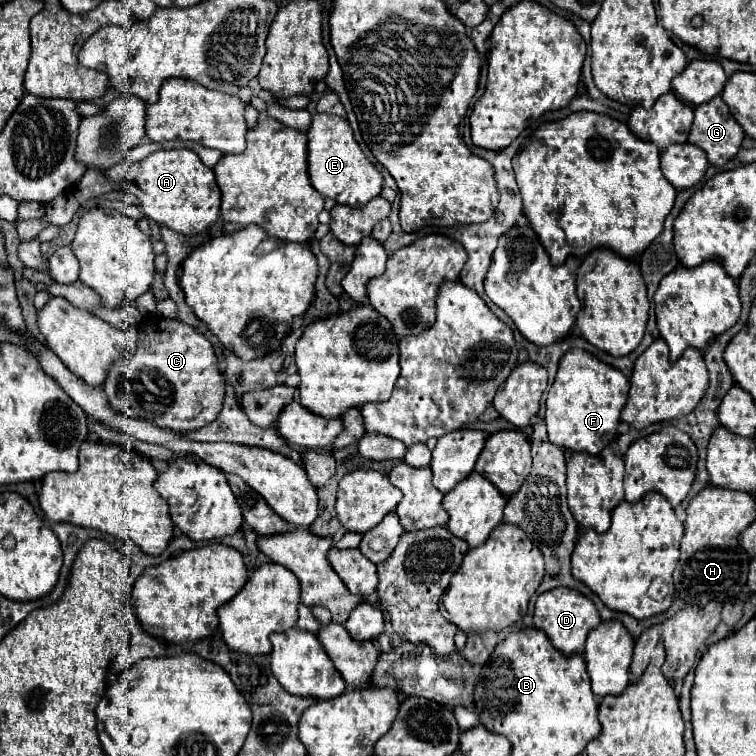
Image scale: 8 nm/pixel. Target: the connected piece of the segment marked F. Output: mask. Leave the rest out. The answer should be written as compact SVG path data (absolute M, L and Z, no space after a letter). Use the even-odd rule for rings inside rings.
M585 349L567 351L557 369L557 377L547 393L547 433L549 439L571 451L601 453L603 447L611 445L617 437L617 425L621 409L627 401L629 379L619 369L603 363Z

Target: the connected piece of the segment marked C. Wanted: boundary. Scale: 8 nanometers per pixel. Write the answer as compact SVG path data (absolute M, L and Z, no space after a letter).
M157 319L151 325L149 333L145 327L139 329L137 351L129 359L115 361L109 367L101 389L107 397L107 403L111 405L111 409L115 413L131 411L131 413L139 415L141 419L151 421L157 427L165 427L175 433L183 433L183 431L199 429L217 417L221 403L223 403L223 395L225 395L225 381L217 369L215 351L205 335L201 335L195 327L181 323L177 319Z

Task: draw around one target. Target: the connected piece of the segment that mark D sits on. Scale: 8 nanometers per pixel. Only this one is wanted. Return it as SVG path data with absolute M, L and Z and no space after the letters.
M555 587L555 589L549 589L545 593L541 593L537 597L537 603L535 603L535 613L533 613L533 623L535 627L543 629L551 643L565 655L573 655L573 653L583 653L583 647L585 647L585 637L591 629L595 629L599 623L601 623L601 617L593 605L593 601L575 591L575 589L567 589L567 587Z

